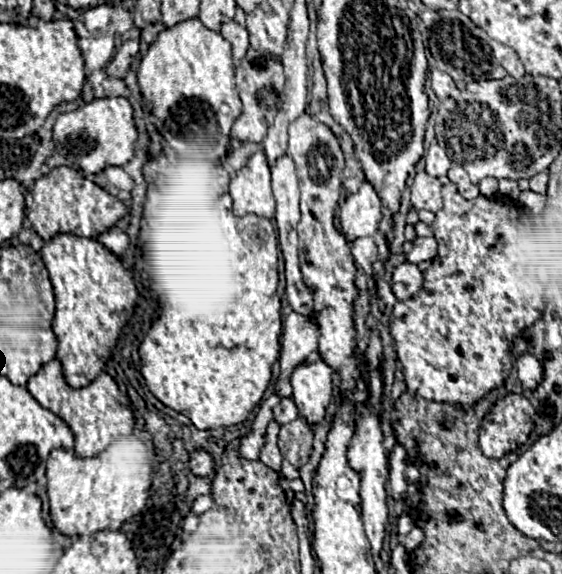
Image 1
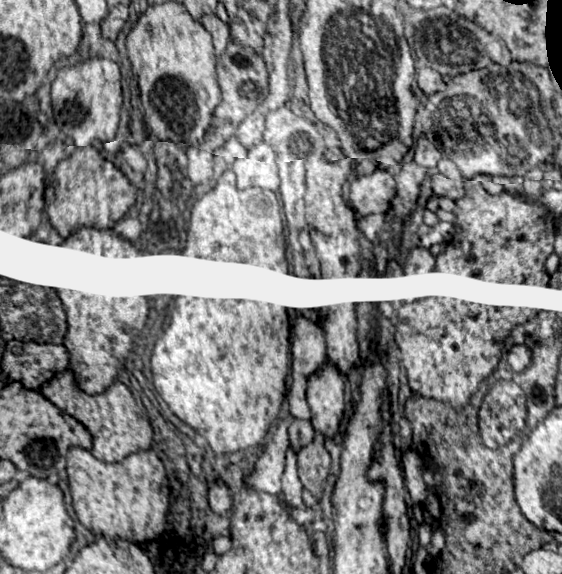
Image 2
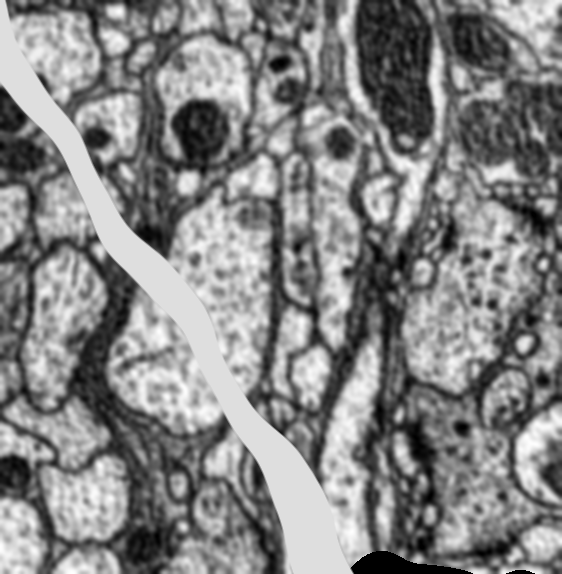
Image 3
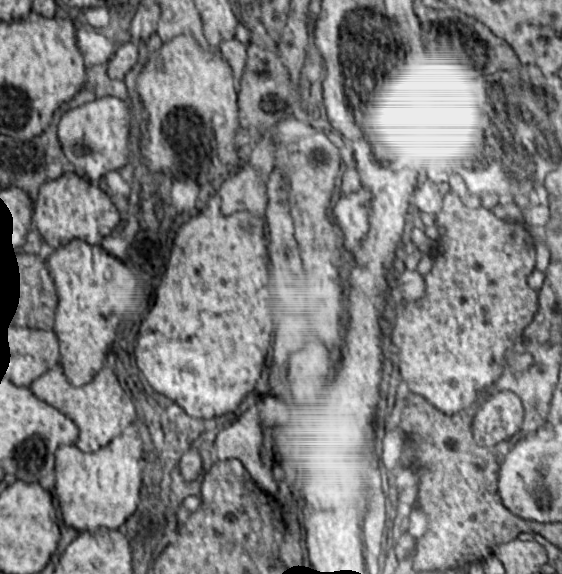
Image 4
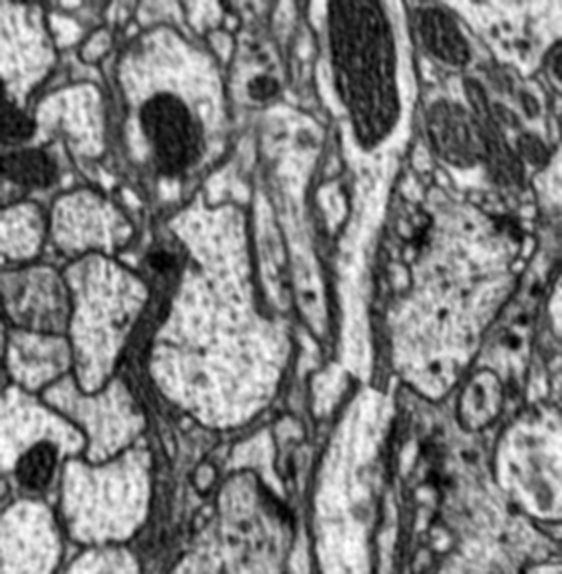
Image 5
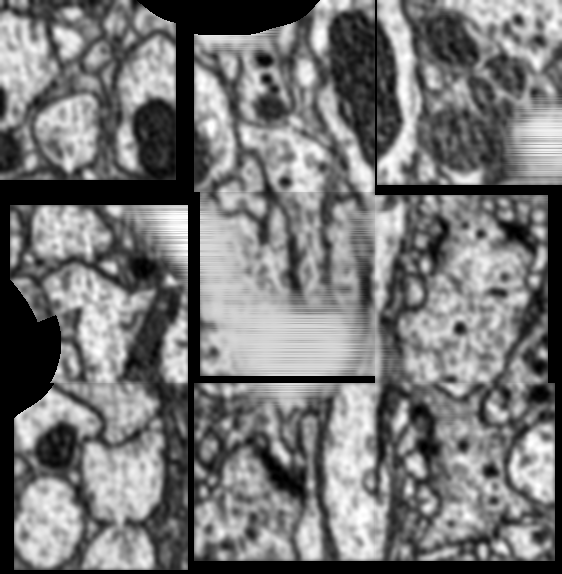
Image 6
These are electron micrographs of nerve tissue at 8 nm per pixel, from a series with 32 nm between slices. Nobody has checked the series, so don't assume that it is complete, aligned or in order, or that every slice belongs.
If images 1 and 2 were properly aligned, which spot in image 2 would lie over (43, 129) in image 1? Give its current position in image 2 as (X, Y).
(43, 88)

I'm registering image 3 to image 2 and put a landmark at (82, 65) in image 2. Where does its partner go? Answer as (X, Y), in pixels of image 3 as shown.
(104, 98)

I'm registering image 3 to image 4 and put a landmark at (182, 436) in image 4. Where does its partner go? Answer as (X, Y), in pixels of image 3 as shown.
(167, 455)

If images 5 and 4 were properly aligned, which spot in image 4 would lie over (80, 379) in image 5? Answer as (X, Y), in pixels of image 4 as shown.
(68, 374)

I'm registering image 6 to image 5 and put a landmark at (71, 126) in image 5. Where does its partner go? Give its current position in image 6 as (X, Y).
(67, 133)

